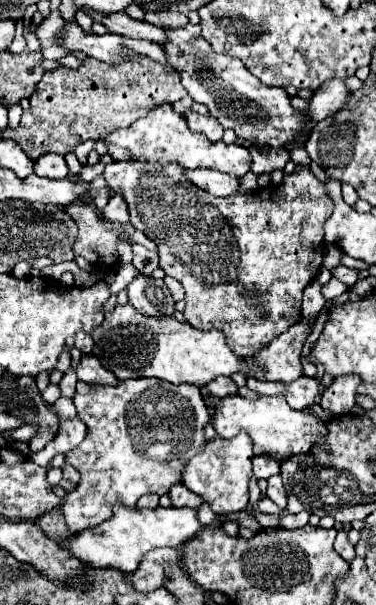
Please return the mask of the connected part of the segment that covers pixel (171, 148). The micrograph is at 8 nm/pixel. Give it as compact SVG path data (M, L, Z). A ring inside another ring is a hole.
M161 105L149 111L145 117L137 119L133 125L113 131L103 139L105 143L115 143L119 147L127 147L135 159L149 159L159 163L177 161L185 169L217 169L225 171L229 175L243 177L251 169L251 155L247 147L243 145L227 145L227 143L209 143L207 139L201 139L201 135L189 131L187 121L183 115L179 115L171 105Z

